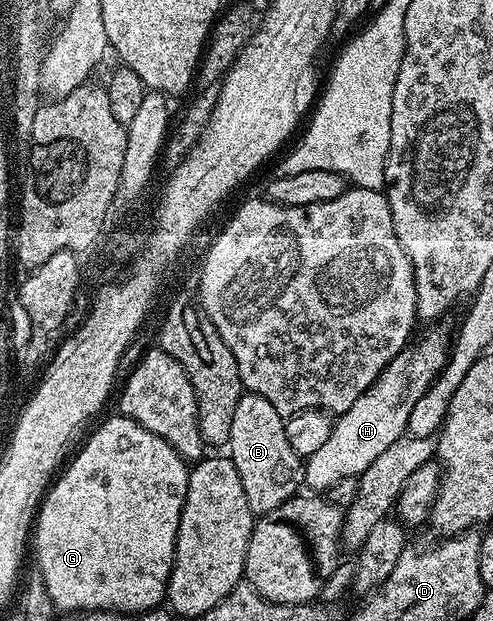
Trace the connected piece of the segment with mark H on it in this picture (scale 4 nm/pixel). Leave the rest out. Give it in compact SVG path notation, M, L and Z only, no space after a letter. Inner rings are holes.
M428 331L421 339L413 338L409 346L403 347L388 362L386 369L382 369L382 373L373 381L370 389L366 389L366 393L362 393L362 397L358 397L358 401L354 401L354 405L350 405L350 409L339 412L335 416L330 437L326 437L326 442L313 455L307 456L304 463L304 483L312 486L309 488L313 492L324 493L338 481L342 481L346 477L359 477L363 471L370 469L372 462L389 445L394 445L394 441L398 441L405 435L410 421L410 412L414 410L418 397L422 397L422 393L426 393L432 388L432 383L440 375L441 369L448 364L449 354L449 336L447 339L440 331Z

